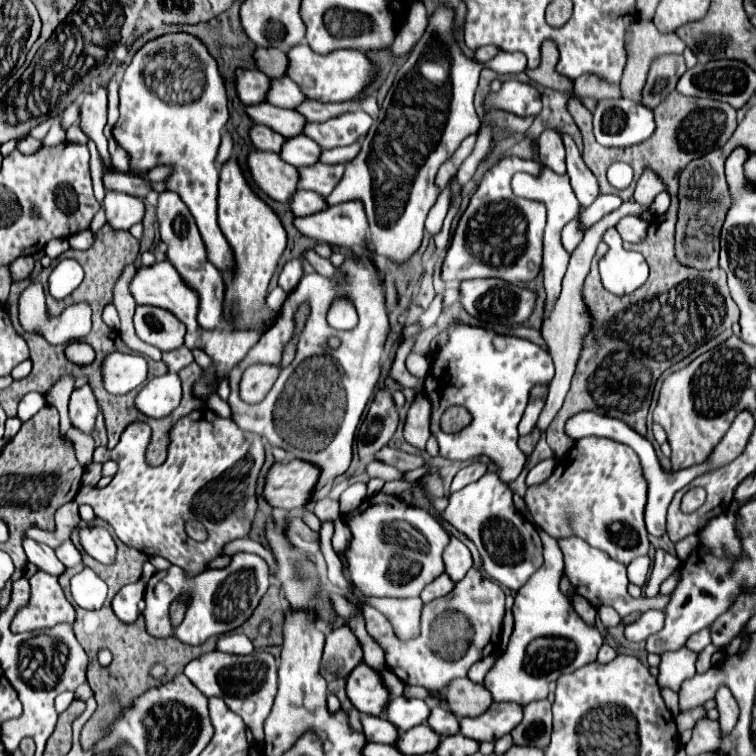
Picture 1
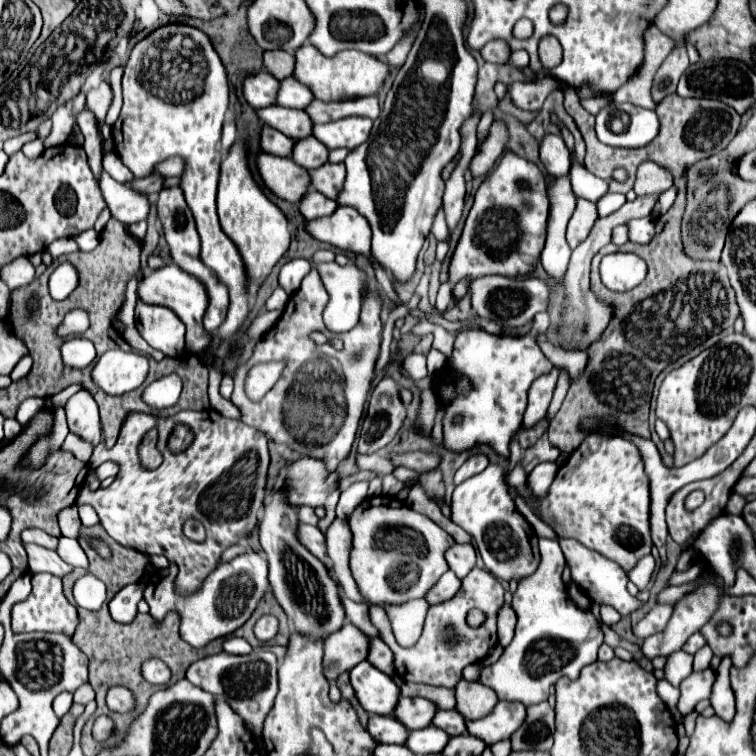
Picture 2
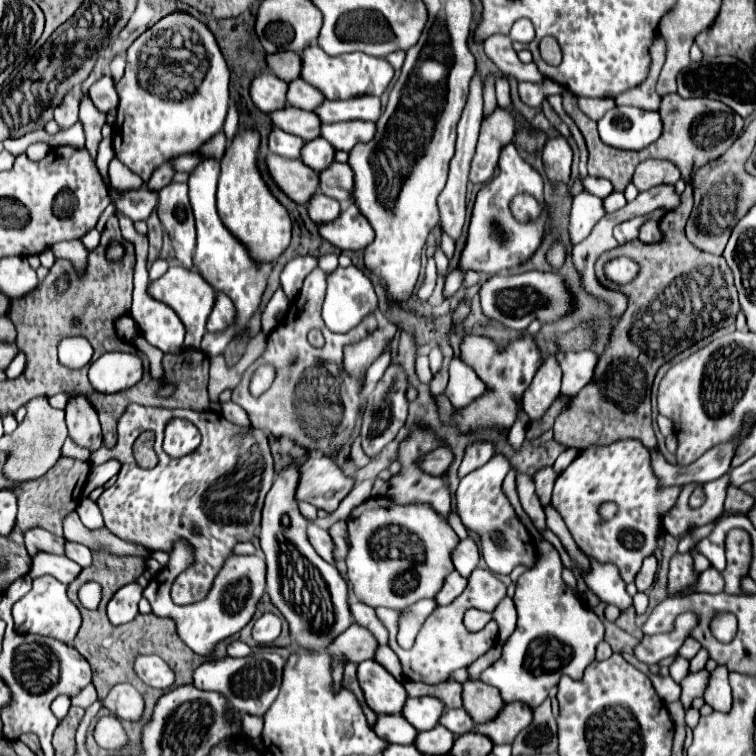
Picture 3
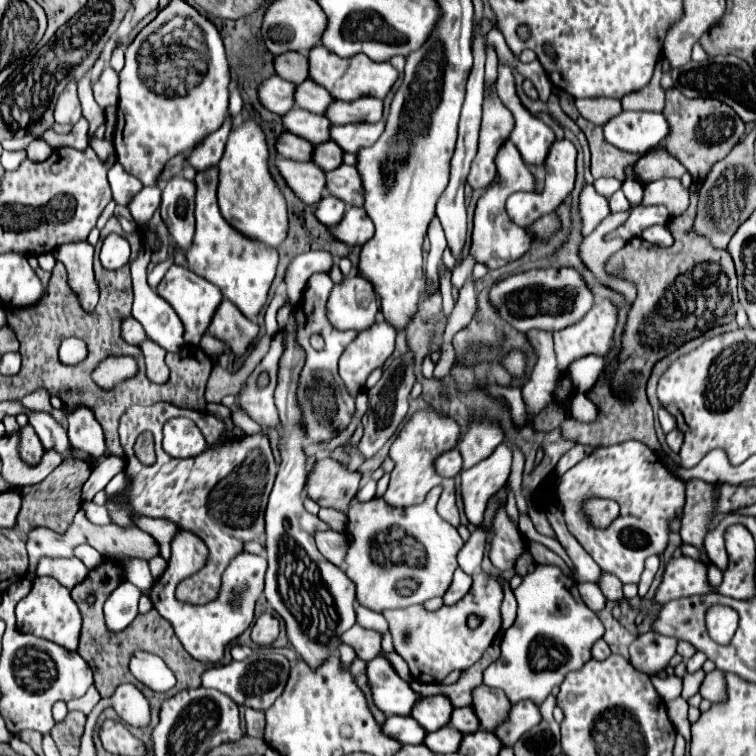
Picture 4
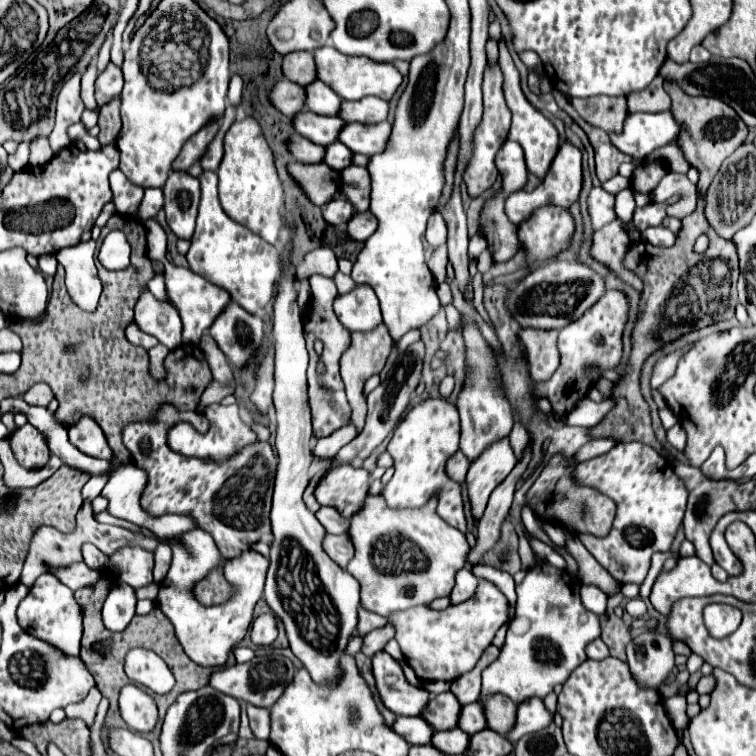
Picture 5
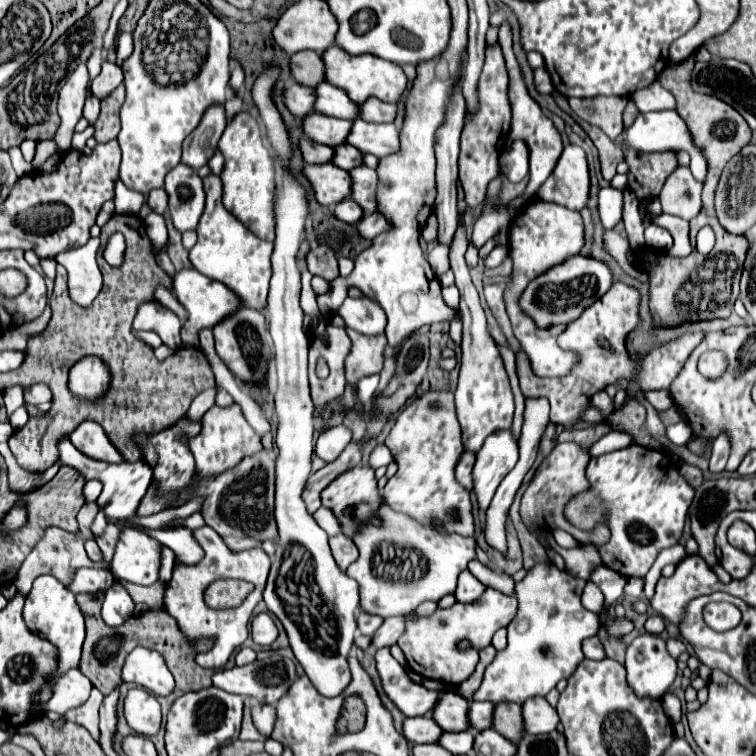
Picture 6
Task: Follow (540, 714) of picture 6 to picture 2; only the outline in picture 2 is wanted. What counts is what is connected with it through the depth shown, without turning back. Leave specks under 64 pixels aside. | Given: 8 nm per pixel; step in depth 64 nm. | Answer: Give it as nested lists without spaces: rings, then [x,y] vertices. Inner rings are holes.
[[[498,702],[496,708],[486,718],[468,722],[468,732],[472,736],[486,740],[486,744],[492,746],[500,740],[510,740],[512,734],[524,724],[524,720],[526,720],[524,704]]]

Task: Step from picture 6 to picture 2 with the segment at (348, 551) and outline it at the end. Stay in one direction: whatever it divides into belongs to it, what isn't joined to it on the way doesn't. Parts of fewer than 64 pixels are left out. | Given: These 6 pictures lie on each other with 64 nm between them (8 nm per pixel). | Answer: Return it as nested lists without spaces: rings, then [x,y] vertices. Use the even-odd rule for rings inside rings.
[[[300,524],[298,536],[300,536],[300,542],[302,542],[316,558],[320,558],[322,562],[328,560],[328,554],[326,554],[326,536],[324,536],[324,532],[322,532],[318,526]]]

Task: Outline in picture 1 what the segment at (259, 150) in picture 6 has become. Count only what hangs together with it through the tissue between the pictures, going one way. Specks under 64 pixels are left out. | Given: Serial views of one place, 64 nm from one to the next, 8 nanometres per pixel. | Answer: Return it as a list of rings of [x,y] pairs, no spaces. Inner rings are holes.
[[[230,158],[220,168],[220,194],[218,194],[218,224],[222,234],[228,238],[228,244],[234,250],[236,256],[236,272],[232,280],[226,282],[226,310],[224,316],[236,310],[234,316],[234,328],[238,328],[238,322],[244,322],[244,328],[262,326],[264,320],[268,320],[272,314],[260,314],[266,300],[266,288],[276,272],[278,260],[282,252],[286,250],[288,236],[286,230],[278,218],[278,214],[250,188],[250,184],[244,178],[244,172],[236,158]]]

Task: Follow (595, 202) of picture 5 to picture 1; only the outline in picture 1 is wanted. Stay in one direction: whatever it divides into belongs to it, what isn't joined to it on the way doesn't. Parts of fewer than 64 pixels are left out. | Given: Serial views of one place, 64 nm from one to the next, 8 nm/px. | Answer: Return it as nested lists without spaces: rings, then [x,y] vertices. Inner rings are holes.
[[[580,214],[568,224],[564,226],[564,232],[562,232],[562,242],[564,242],[564,248],[568,252],[572,252],[584,238],[584,230],[582,230],[582,222],[580,222]]]

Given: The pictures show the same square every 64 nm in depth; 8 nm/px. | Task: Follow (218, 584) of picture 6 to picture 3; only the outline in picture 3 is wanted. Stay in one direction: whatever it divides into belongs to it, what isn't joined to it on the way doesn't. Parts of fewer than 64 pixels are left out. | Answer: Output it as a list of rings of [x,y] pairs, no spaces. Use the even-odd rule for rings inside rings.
[[[130,404],[118,420],[116,448],[108,450],[102,446],[91,454],[89,461],[93,466],[110,459],[122,462],[116,484],[106,488],[98,498],[104,524],[112,532],[120,538],[148,544],[148,548],[154,550],[170,552],[176,538],[186,538],[194,546],[196,564],[188,568],[188,572],[182,572],[172,586],[172,600],[176,604],[204,600],[236,542],[252,540],[258,534],[262,506],[268,494],[268,456],[272,456],[270,448],[266,448],[268,444],[258,442],[268,442],[266,432],[258,428],[238,428],[212,410],[168,410]],[[172,418],[190,420],[202,432],[200,448],[184,458],[170,458],[162,450],[164,426]],[[144,430],[154,430],[156,434],[160,462],[152,470],[140,468],[132,456],[132,444]],[[240,442],[246,444],[240,446]],[[194,528],[198,528],[198,532],[194,532]]]

